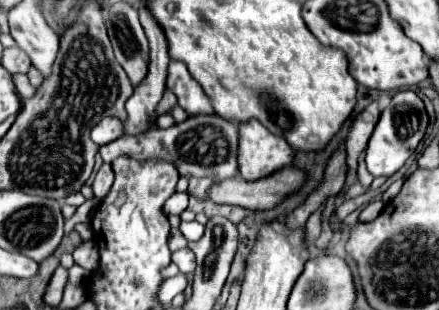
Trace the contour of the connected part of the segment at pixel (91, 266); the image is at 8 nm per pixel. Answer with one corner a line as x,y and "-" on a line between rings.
93,240
89,242
83,242
75,252
73,252
73,258
75,258
75,264
79,264
81,268
93,272
99,268
99,250
97,250
97,244

